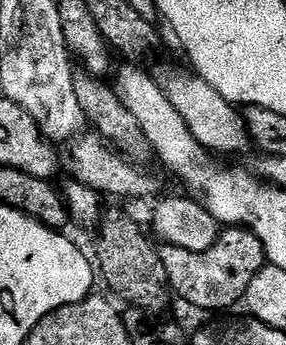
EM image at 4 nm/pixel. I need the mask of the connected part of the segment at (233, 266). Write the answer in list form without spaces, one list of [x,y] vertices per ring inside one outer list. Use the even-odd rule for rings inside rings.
[[[231,227],[225,233],[225,245],[227,241],[227,250],[224,253],[212,251],[209,253],[194,253],[185,251],[181,247],[160,244],[158,246],[159,258],[165,267],[168,286],[173,290],[174,296],[183,301],[188,301],[195,309],[231,309],[235,304],[242,302],[249,291],[249,283],[253,283],[253,275],[261,271],[263,266],[268,264],[265,255],[265,247],[261,247],[261,239],[253,235],[253,231]]]

